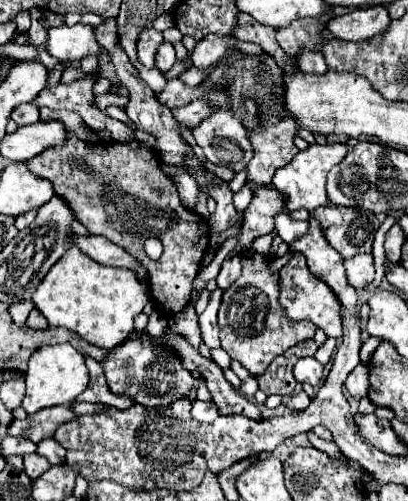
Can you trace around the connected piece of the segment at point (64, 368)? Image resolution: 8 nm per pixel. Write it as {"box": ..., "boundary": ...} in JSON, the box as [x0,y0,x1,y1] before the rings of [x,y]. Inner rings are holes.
{"box":[23,343,89,413],"boundary":[[[59,343],[59,345],[43,345],[39,347],[31,359],[29,369],[25,373],[27,381],[27,393],[23,399],[23,409],[27,413],[35,413],[45,407],[53,405],[67,405],[73,403],[79,393],[83,393],[89,385],[89,371],[85,367],[83,355],[71,345],[71,343]]]}

